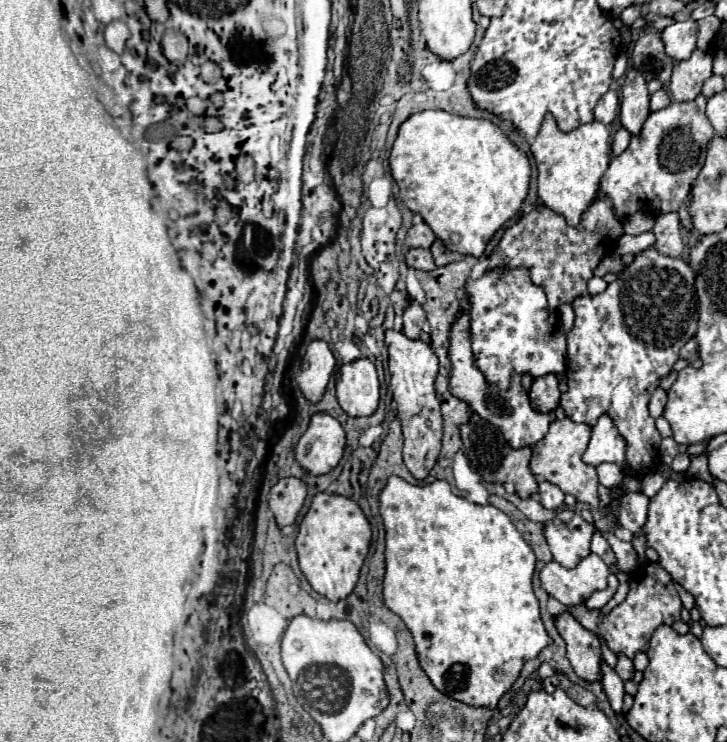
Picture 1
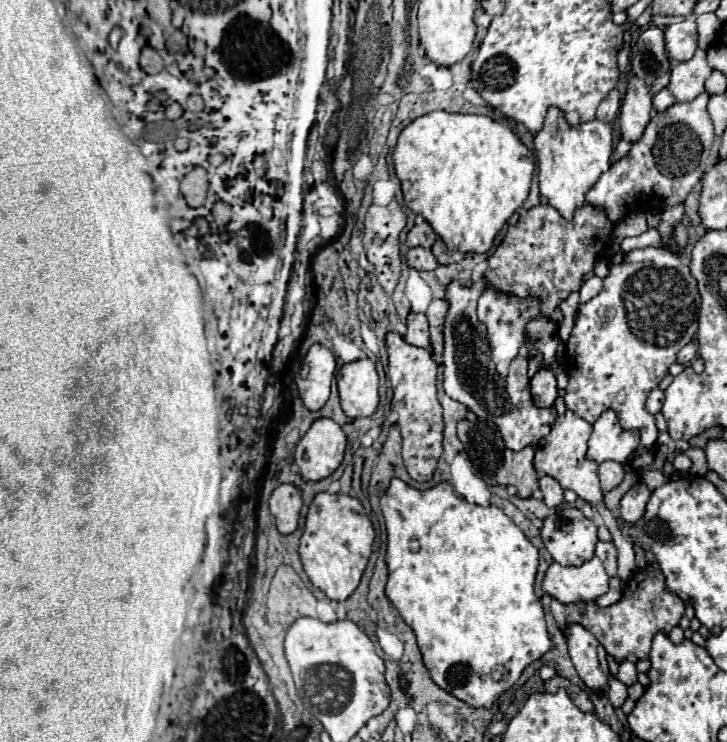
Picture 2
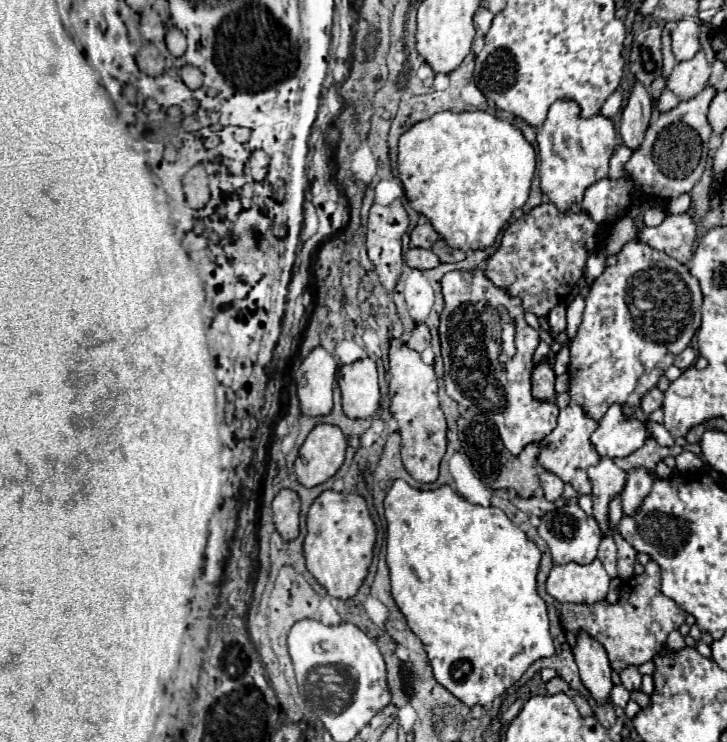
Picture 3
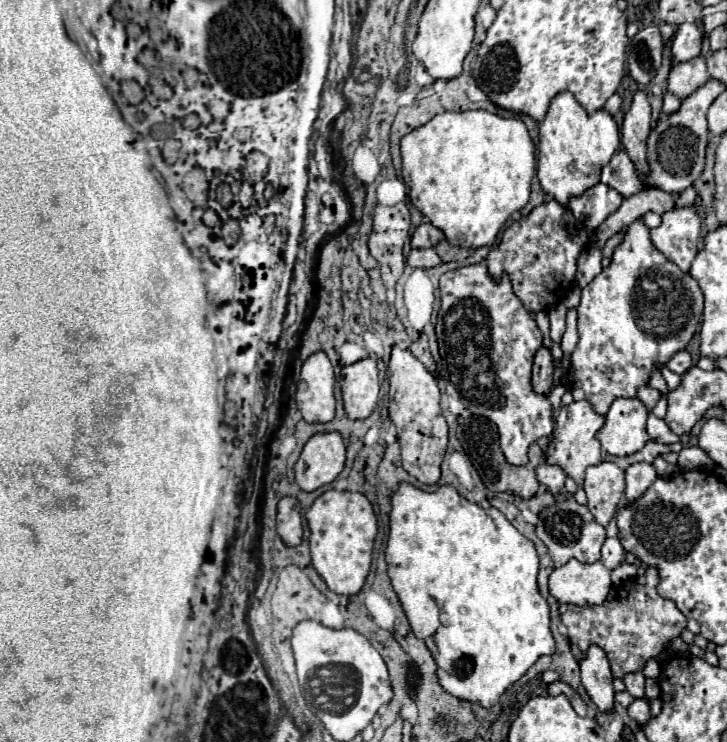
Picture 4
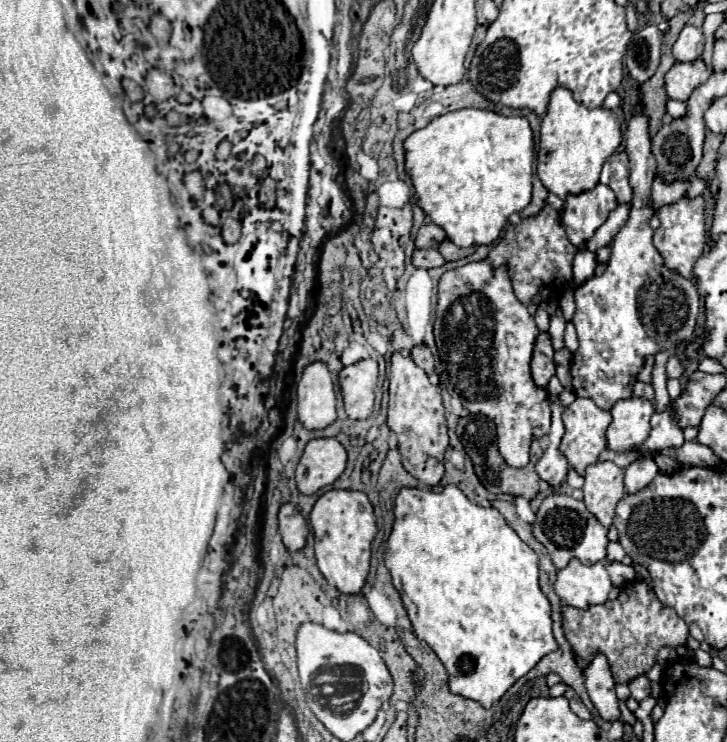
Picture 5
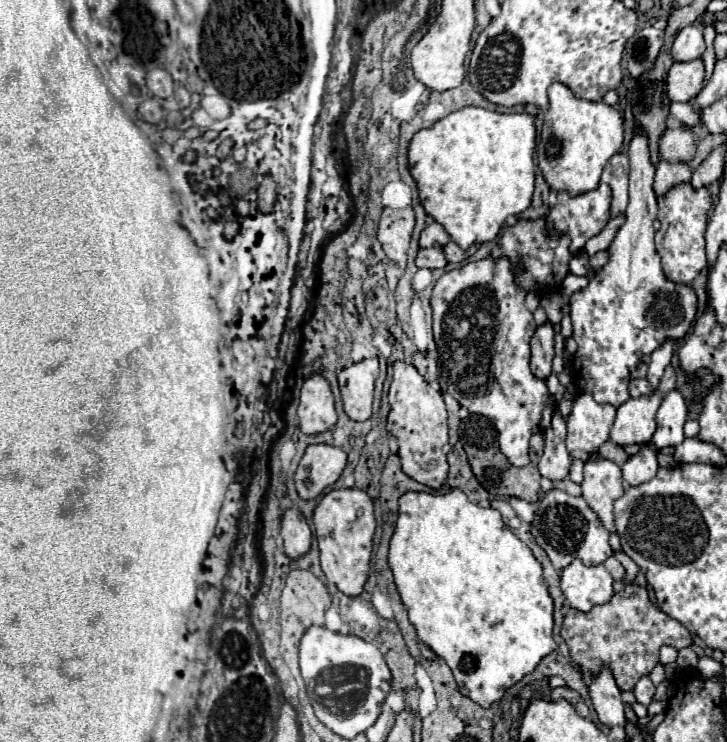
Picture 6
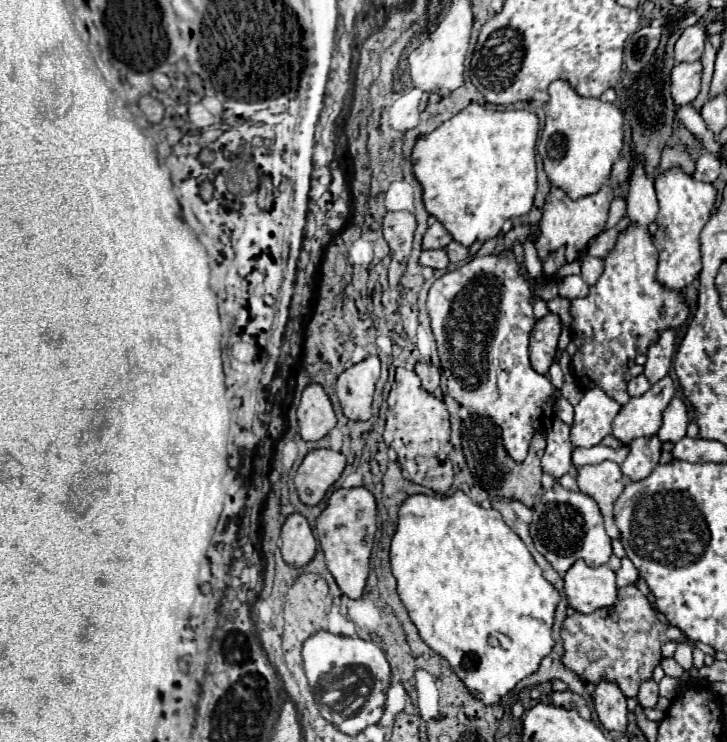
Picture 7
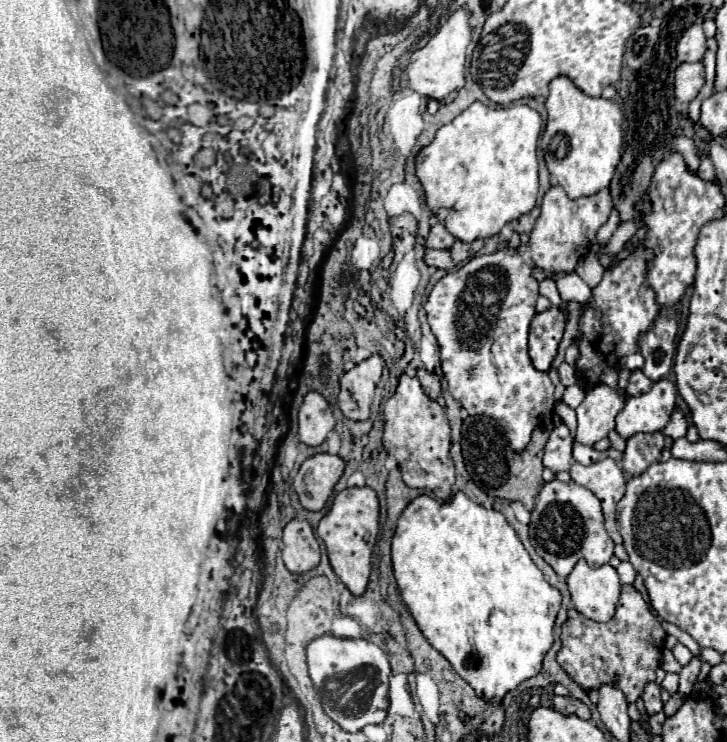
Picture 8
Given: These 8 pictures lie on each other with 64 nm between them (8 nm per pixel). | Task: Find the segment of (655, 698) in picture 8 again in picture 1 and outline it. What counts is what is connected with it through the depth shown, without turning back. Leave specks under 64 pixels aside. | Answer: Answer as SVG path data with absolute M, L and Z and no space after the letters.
M618 656L618 662L616 662L616 674L622 678L622 680L630 680L632 674L634 674L634 664L628 656Z

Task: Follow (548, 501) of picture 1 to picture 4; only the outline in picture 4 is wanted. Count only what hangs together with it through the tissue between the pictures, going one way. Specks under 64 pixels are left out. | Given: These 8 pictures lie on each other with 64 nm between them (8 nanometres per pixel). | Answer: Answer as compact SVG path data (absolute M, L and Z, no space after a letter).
M544 462L542 466L536 468L536 476L538 476L538 482L548 488L550 494L560 494L564 490L566 476L558 466L550 466Z

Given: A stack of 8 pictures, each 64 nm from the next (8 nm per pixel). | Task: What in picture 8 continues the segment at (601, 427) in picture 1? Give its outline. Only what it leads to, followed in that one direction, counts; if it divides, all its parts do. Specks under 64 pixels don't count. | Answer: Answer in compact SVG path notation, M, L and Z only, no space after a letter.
M658 380L650 392L630 396L624 410L616 416L616 432L628 440L638 432L662 430L676 406L676 386L670 380Z

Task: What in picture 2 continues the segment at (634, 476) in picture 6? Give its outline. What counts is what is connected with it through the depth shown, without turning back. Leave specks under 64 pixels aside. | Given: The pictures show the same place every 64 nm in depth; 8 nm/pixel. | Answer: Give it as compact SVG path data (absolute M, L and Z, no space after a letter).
M638 482L632 486L632 490L628 490L624 496L622 496L622 502L620 502L620 518L626 522L626 524L636 524L640 520L640 516L644 516L644 508L646 508L646 502L648 502L648 496L650 496L650 490L646 488L644 482Z

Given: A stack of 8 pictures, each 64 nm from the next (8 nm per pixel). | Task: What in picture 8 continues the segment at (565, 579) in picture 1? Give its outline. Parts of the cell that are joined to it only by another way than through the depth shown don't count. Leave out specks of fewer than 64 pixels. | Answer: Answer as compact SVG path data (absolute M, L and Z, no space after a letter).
M578 560L566 584L580 614L596 622L608 622L614 616L620 598L620 582L610 564L590 568L584 560Z

